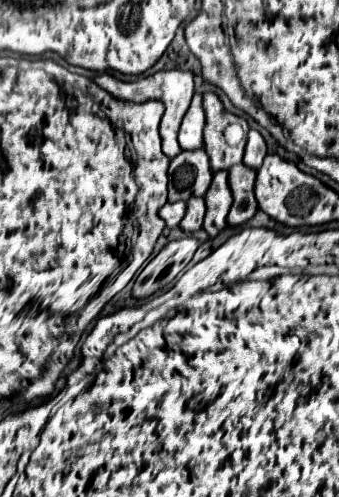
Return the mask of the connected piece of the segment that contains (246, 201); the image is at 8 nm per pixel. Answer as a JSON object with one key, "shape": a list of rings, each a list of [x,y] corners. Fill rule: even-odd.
{"shape":[[[234,165],[228,171],[228,183],[234,195],[234,203],[232,209],[228,213],[228,225],[236,227],[246,223],[248,219],[254,217],[254,213],[258,211],[258,203],[254,199],[254,181],[256,181],[256,171],[248,169],[246,165]]]}

